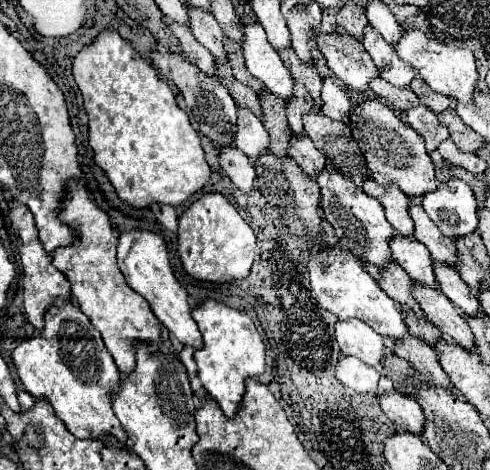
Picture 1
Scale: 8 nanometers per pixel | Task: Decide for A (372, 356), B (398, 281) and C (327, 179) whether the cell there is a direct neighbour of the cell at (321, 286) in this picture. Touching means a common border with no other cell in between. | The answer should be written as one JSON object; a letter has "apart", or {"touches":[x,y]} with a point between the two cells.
{"A":{"touches":[367,325]},"B":{"touches":[388,295]},"C":{"touches":[350,252]}}

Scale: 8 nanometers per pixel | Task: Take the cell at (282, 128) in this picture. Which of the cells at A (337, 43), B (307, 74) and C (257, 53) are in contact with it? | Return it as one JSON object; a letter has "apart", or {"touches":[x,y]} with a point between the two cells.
{"A":"apart","B":"apart","C":{"touches":[275,94]}}

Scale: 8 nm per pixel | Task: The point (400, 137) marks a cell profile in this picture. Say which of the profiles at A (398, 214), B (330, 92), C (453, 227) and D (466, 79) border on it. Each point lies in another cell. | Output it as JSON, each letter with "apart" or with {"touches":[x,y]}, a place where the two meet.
{"A":{"touches":[390,184]},"B":{"touches":[350,113]},"C":{"touches":[431,191]},"D":"apart"}

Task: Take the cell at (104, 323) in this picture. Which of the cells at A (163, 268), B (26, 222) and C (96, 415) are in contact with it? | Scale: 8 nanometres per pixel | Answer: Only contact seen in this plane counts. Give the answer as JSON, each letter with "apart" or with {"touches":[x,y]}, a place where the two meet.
{"A":{"touches":[139,293]},"B":{"touches":[63,275]},"C":{"touches":[100,336]}}

